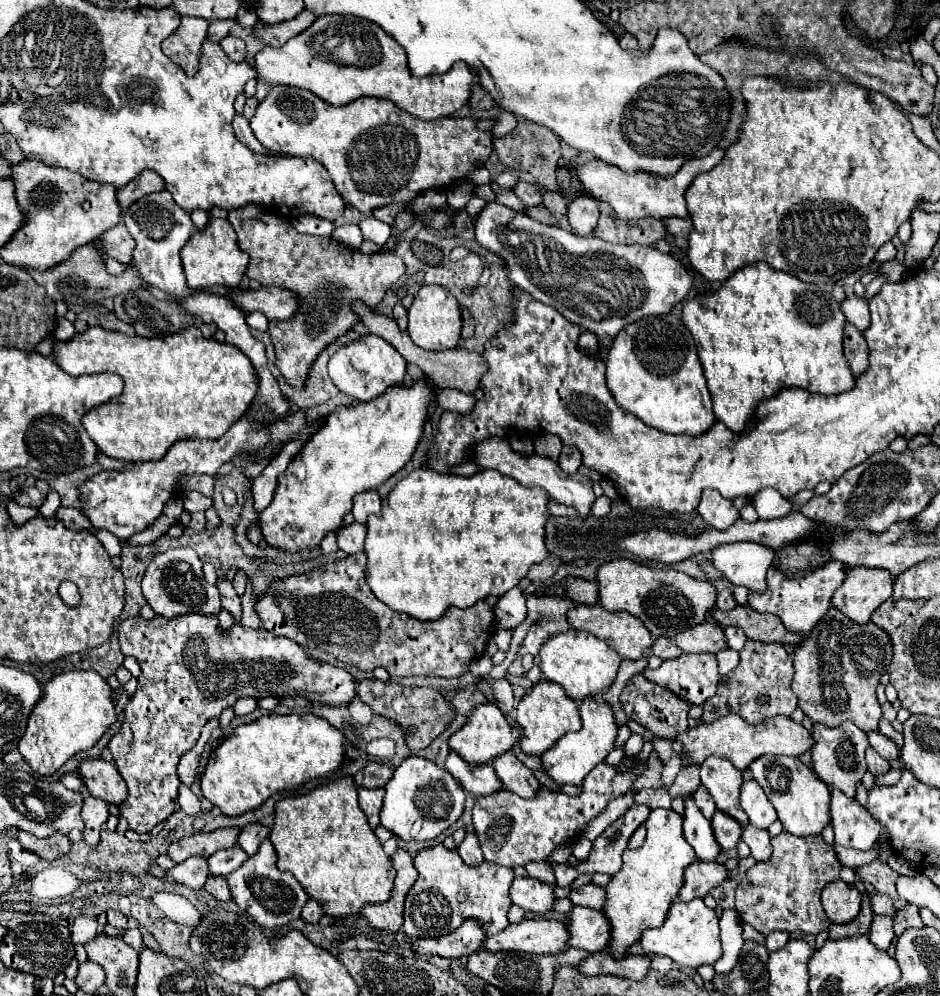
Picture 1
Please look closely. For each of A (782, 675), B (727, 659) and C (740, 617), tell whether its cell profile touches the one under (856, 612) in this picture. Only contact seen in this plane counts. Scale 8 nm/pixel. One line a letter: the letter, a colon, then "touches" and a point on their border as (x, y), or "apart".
A: apart
B: apart
C: apart

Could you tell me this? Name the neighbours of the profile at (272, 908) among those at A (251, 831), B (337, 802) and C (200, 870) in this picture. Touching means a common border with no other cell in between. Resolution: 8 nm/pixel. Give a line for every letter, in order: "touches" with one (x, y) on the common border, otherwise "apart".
A: touches (258, 847)
B: touches (286, 871)
C: apart

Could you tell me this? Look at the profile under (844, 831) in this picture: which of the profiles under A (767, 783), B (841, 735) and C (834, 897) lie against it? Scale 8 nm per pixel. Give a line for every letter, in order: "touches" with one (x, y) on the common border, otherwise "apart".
A: touches (829, 804)
B: touches (842, 791)
C: apart

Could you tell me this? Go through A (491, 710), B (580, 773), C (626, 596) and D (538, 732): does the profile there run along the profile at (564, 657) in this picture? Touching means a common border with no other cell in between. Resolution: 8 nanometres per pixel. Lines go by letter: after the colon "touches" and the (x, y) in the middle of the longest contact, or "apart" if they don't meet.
A: apart
B: touches (588, 695)
C: apart
D: touches (563, 689)

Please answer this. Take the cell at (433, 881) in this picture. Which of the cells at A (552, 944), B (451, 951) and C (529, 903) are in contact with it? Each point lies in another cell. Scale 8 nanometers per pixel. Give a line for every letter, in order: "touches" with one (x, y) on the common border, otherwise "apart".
A: touches (499, 931)
B: touches (459, 927)
C: touches (508, 891)

